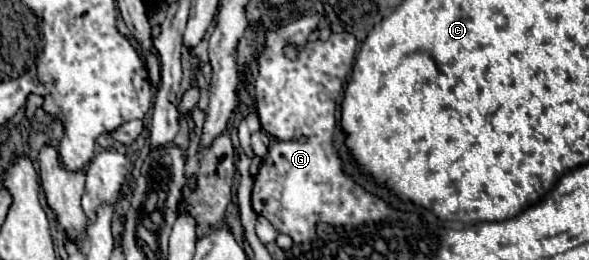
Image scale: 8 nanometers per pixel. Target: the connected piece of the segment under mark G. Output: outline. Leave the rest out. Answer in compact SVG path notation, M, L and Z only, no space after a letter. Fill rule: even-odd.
M303 16L299 20L293 20L291 24L285 24L285 28L277 28L273 32L267 32L267 46L263 54L259 56L259 76L255 78L255 102L261 126L267 134L279 138L279 142L269 146L269 154L261 162L259 174L255 176L253 186L253 210L261 216L265 216L279 232L285 232L293 238L293 242L309 242L315 238L315 224L327 222L333 226L345 226L345 224L363 224L363 222L379 222L389 216L403 216L409 222L415 220L413 214L397 214L393 212L383 200L377 196L371 196L363 192L357 184L353 184L351 178L347 178L341 170L341 160L337 158L337 152L331 144L331 136L335 130L335 100L343 92L343 82L347 80L347 74L353 66L357 40L353 34L333 34L331 42L307 42L307 36L315 30L319 16ZM295 42L301 44L303 50L295 62L287 60L281 52L283 44ZM323 216L341 216L341 220L325 220Z

